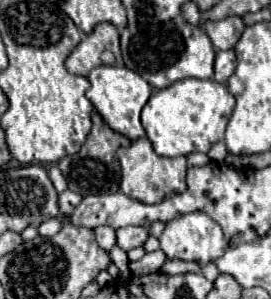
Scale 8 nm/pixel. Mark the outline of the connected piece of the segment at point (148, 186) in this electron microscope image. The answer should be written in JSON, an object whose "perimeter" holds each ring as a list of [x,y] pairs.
{"perimeter":[[[147,138],[135,140],[129,148],[119,148],[117,158],[119,158],[121,170],[123,170],[120,191],[139,202],[155,204],[155,202],[161,202],[169,192],[183,192],[187,188],[185,186],[185,172],[187,172],[185,156],[177,156],[177,158],[157,156]]]}

